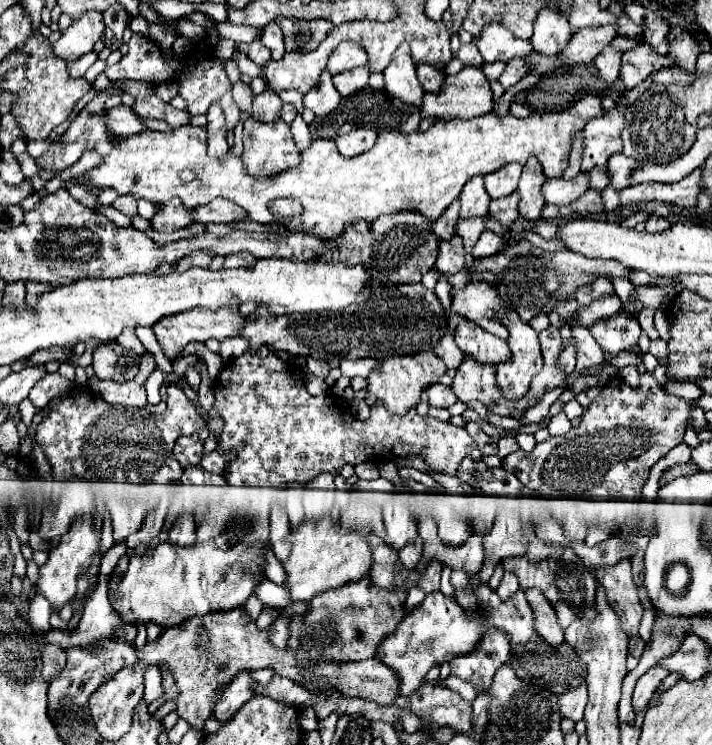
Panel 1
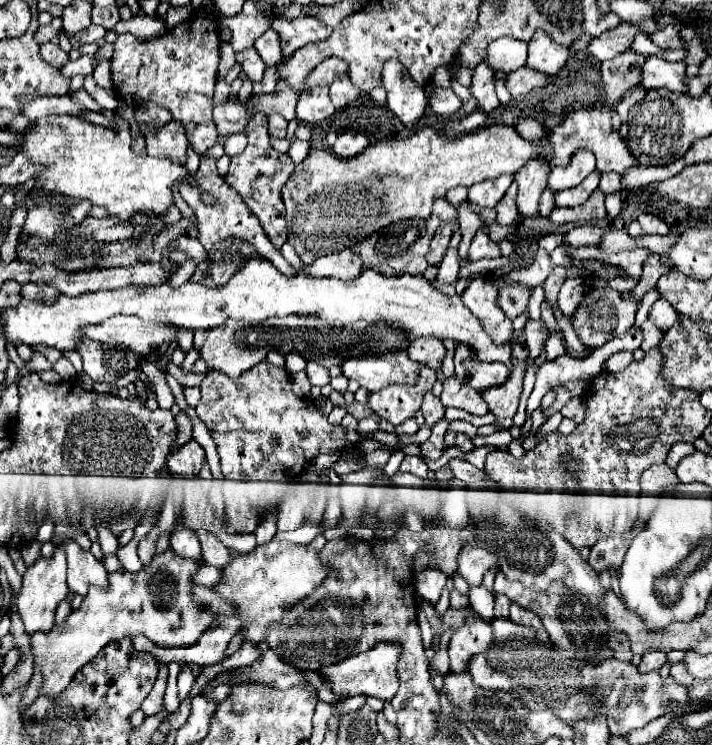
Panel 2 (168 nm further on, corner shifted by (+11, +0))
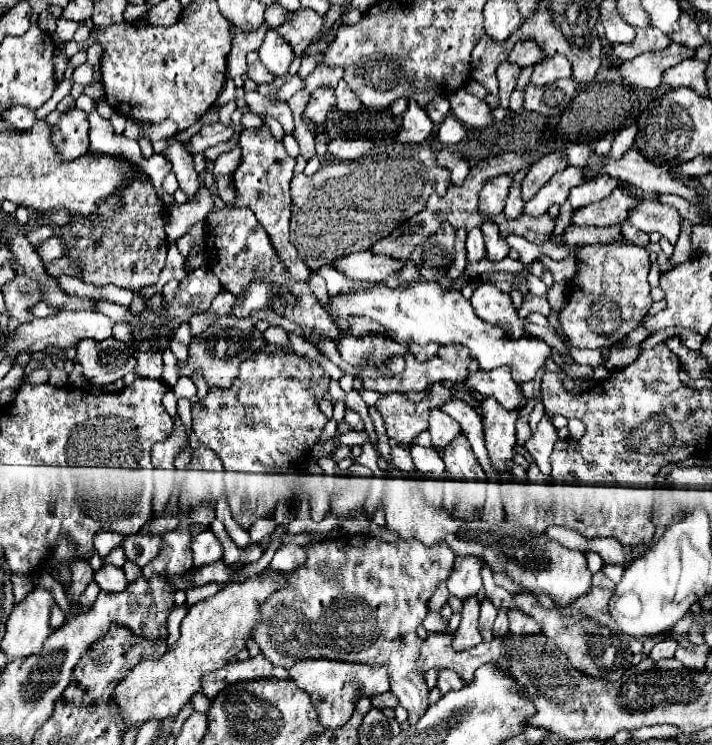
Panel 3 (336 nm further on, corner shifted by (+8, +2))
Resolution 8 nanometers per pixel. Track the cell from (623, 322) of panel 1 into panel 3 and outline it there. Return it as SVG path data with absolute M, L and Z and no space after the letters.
M583 245L577 249L575 291L567 295L567 305L559 313L565 335L577 349L605 349L627 337L651 307L649 295L649 251L627 245Z

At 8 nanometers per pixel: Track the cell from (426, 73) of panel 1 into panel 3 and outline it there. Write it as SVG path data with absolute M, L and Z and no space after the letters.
M459 89L455 91L451 97L451 113L457 121L461 121L465 127L473 127L473 129L485 129L489 125L495 123L493 115L491 115L491 107L473 97L471 93L467 93L467 89Z

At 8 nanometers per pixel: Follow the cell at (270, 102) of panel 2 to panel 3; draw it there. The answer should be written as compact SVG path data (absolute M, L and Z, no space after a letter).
M319 65L311 75L305 77L305 91L313 93L319 87L331 87L331 89L335 89L335 85L339 83L341 77L343 77L343 69L341 67Z

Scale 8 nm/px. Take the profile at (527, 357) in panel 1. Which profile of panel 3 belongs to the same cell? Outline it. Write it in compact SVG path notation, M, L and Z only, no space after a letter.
M493 397L481 403L481 419L485 427L485 447L491 459L493 471L509 473L515 457L515 421L517 411L511 413L499 405Z

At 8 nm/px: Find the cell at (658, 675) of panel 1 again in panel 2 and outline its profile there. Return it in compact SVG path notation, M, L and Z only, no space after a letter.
M656 651L656 653L646 653L638 665L640 673L650 673L650 671L658 671L662 665L666 663L666 653L664 651Z

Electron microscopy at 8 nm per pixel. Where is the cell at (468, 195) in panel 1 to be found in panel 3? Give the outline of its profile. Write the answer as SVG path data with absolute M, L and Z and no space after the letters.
M479 227L467 233L467 259L469 261L485 259L485 243L483 243L483 233L479 231Z

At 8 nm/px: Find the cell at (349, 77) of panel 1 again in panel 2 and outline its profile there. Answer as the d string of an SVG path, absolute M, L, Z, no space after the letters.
M348 73L344 75L336 75L336 79L330 85L330 99L334 103L334 107L344 107L348 103L352 103L360 93L356 91L356 87L352 87Z

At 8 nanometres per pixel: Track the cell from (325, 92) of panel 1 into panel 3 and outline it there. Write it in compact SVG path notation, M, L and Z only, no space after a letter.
M321 87L315 93L311 93L311 101L303 111L303 117L313 123L323 123L327 119L327 113L335 107L335 93L333 89Z

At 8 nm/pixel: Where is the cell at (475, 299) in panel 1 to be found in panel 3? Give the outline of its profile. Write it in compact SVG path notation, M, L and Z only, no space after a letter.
M481 283L471 297L471 305L483 321L507 329L509 337L519 339L525 335L525 321L517 315L511 297L499 291L495 285Z

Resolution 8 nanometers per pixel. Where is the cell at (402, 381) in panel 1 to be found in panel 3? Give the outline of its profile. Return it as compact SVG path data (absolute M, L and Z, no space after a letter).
M429 385L429 397L421 403L407 401L403 393L389 393L377 401L377 411L385 421L387 435L397 445L411 447L413 439L429 427L429 411L441 409L445 401L453 399L453 395L441 385Z

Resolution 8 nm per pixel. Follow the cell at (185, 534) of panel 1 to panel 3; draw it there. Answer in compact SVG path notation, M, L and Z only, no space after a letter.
M211 529L195 535L191 541L191 549L193 549L195 567L203 567L223 559L223 545L219 539L215 539L215 533Z

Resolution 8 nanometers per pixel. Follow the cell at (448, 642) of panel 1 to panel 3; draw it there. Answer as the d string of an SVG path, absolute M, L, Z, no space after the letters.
M305 659L287 669L291 681L297 683L299 689L311 695L311 701L319 713L319 721L325 729L343 727L355 709L359 697L373 697L389 691L389 675L385 667L369 667L359 663L343 663L331 659Z

